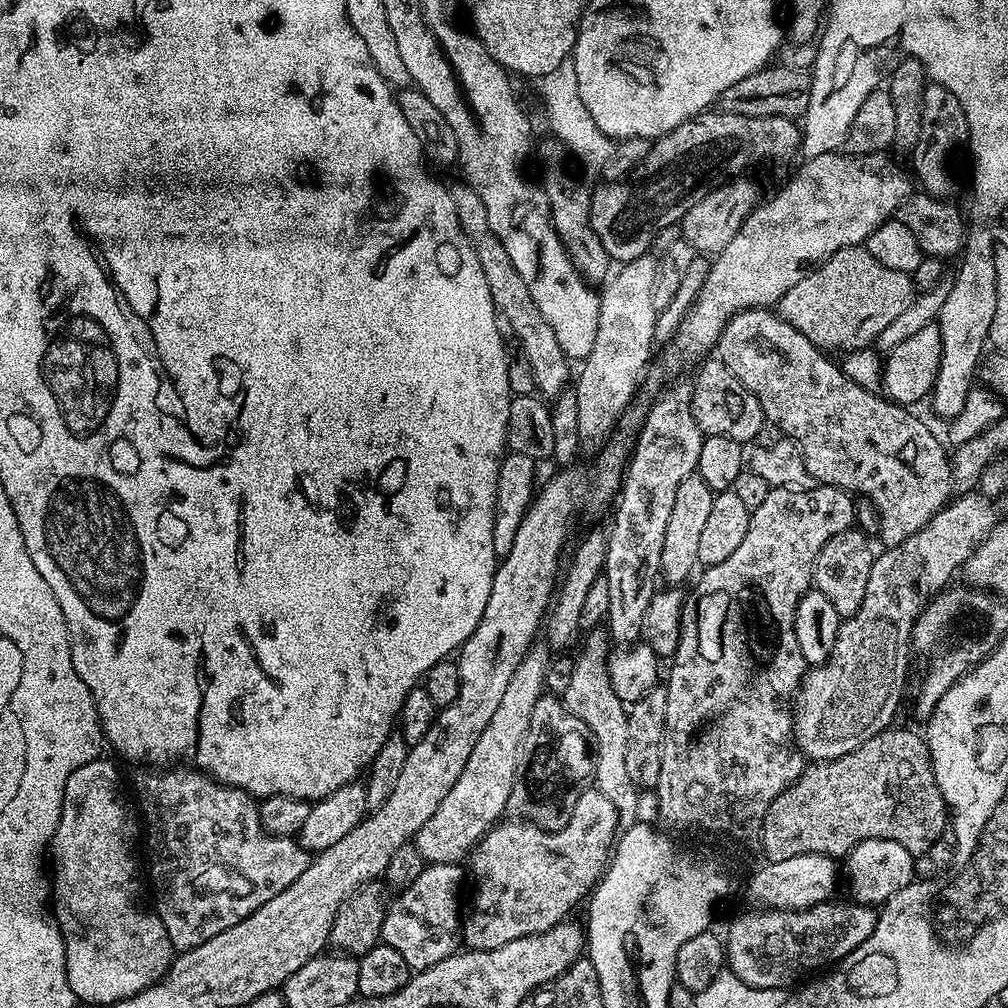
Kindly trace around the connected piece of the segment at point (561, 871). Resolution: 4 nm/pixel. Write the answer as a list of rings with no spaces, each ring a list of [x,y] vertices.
[[[594,786],[584,789],[574,806],[570,822],[557,832],[546,832],[538,825],[519,818],[504,818],[493,824],[470,853],[470,880],[476,883],[476,893],[472,896],[472,913],[469,916],[467,913],[462,920],[463,943],[474,952],[494,950],[498,946],[506,946],[506,942],[542,934],[561,923],[567,917],[564,915],[579,900],[580,903],[587,901],[592,889],[600,883],[618,840],[616,827],[621,827],[621,824],[614,802]]]

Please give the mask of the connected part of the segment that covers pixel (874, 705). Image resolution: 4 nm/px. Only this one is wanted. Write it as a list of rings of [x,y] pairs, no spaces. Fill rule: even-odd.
[[[976,490],[957,495],[944,505],[940,512],[906,542],[893,548],[884,548],[870,566],[870,582],[866,582],[866,598],[853,616],[847,617],[838,630],[838,642],[826,663],[807,669],[800,686],[798,700],[804,704],[816,704],[816,712],[824,723],[820,732],[820,760],[833,760],[842,754],[850,754],[862,742],[874,738],[893,723],[900,708],[900,695],[904,692],[904,679],[908,676],[908,656],[913,655],[912,627],[920,616],[920,609],[928,607],[930,598],[949,587],[952,575],[968,560],[970,554],[991,534],[998,523],[995,503]]]

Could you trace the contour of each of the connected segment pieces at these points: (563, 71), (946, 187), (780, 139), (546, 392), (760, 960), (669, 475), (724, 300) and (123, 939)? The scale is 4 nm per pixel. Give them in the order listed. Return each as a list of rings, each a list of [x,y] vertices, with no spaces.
[[[565,62],[559,68],[555,68],[550,75],[539,77],[538,84],[540,84],[540,100],[544,103],[548,124],[552,127],[551,135],[562,141],[567,149],[573,145],[580,148],[579,154],[583,156],[587,172],[599,177],[604,163],[613,152],[614,141],[612,137],[600,132],[594,118],[590,118],[590,110],[586,110],[580,97],[580,77],[577,69],[571,63]]]
[[[929,83],[922,98],[922,138],[918,138],[918,146],[911,149],[911,171],[916,171],[915,179],[920,179],[919,187],[929,196],[941,198],[951,197],[952,192],[952,160],[951,156],[959,148],[967,145],[968,123],[966,114],[962,110],[962,102],[950,94],[941,84]]]
[[[705,110],[700,115],[690,118],[686,122],[682,122],[682,126],[678,126],[674,130],[667,132],[665,136],[659,137],[653,143],[652,152],[640,165],[627,177],[612,183],[601,183],[600,189],[594,192],[594,227],[598,238],[602,242],[602,246],[606,250],[606,254],[613,261],[620,260],[621,265],[629,264],[631,260],[638,259],[639,256],[645,255],[649,251],[648,247],[652,244],[652,239],[659,234],[663,228],[675,225],[686,214],[686,210],[690,210],[690,206],[694,206],[702,198],[706,198],[706,194],[710,194],[710,190],[718,184],[725,183],[741,174],[747,173],[747,168],[752,168],[755,164],[760,164],[763,160],[788,160],[795,152],[799,153],[802,148],[802,128],[795,119],[787,116],[747,116],[746,114],[734,114],[723,110]]]
[[[467,183],[451,185],[454,210],[458,214],[458,222],[468,239],[468,245],[478,254],[478,266],[482,266],[482,274],[486,274],[486,286],[490,286],[490,298],[494,302],[497,313],[508,323],[510,331],[516,335],[515,343],[526,354],[530,361],[530,370],[534,370],[536,392],[544,398],[559,396],[570,384],[570,361],[568,355],[558,346],[558,338],[554,338],[554,330],[546,323],[546,318],[534,306],[530,292],[526,290],[526,282],[518,278],[518,270],[514,270],[514,262],[510,262],[510,254],[506,254],[506,246],[498,242],[494,230],[490,230],[490,222],[486,219],[486,206],[482,206],[482,198]]]
[[[836,903],[819,904],[800,912],[764,910],[759,913],[761,916],[734,921],[726,935],[727,967],[746,986],[787,989],[803,972],[827,969],[833,962],[843,960],[874,934],[878,912],[867,904]]]
[[[686,379],[670,385],[653,402],[652,409],[650,407],[647,409],[644,423],[639,425],[638,432],[640,432],[640,437],[636,440],[636,448],[634,444],[631,449],[624,479],[618,493],[617,502],[619,502],[614,514],[614,524],[608,530],[607,560],[602,573],[607,578],[607,586],[610,591],[606,628],[611,641],[622,648],[635,645],[643,635],[645,614],[658,590],[663,539],[666,534],[667,521],[671,515],[671,507],[674,506],[675,491],[678,490],[682,478],[695,473],[698,454],[702,451],[705,435],[700,431],[698,422],[694,422],[691,383]]]
[[[844,150],[807,157],[803,161],[805,164],[769,200],[767,197],[756,205],[746,222],[742,222],[738,234],[734,234],[734,238],[726,242],[722,251],[715,253],[696,300],[689,306],[677,332],[663,349],[665,366],[684,368],[687,364],[699,365],[715,349],[726,322],[733,314],[743,312],[746,308],[768,308],[775,305],[782,294],[786,294],[786,290],[794,286],[794,282],[798,282],[822,261],[828,260],[839,248],[863,245],[870,234],[878,230],[878,226],[893,219],[902,202],[913,195],[914,184],[909,173],[904,173],[890,157],[888,152],[858,156]]]
[[[101,758],[94,762],[86,762],[86,766],[78,766],[66,778],[64,787],[64,805],[60,811],[60,821],[52,835],[50,845],[50,907],[56,917],[56,924],[60,928],[60,933],[64,939],[64,953],[66,954],[66,974],[70,982],[70,990],[74,990],[77,1001],[83,1004],[104,1004],[111,1006],[114,1002],[130,998],[142,990],[146,990],[151,984],[156,984],[174,959],[174,949],[170,938],[166,934],[166,926],[162,926],[159,916],[155,911],[144,909],[144,904],[140,901],[140,864],[136,861],[136,835],[141,835],[142,828],[138,823],[138,816],[135,811],[124,805],[124,800],[120,797],[120,772],[111,764],[107,758]]]

